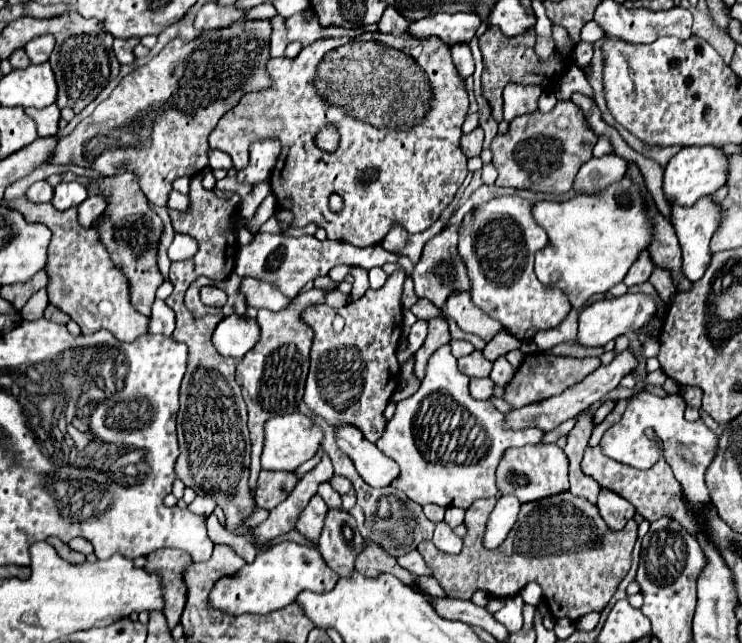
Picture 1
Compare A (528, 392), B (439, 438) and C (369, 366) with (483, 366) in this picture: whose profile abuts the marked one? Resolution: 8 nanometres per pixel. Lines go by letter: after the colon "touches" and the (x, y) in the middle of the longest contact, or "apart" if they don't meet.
A: apart
B: touches (459, 370)
C: apart

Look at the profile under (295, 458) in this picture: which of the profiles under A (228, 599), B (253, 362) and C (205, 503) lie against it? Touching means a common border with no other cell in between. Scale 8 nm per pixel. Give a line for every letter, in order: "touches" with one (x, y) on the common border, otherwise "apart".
A: apart
B: touches (266, 421)
C: apart

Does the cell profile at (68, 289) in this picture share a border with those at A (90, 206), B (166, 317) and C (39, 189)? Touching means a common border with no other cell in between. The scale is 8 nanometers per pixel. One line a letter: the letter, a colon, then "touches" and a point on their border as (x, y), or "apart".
A: touches (80, 223)
B: touches (148, 323)
C: touches (35, 202)

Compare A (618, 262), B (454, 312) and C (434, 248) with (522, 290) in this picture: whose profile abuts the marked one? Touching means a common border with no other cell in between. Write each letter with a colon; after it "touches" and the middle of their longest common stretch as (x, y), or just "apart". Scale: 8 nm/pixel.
A: touches (533, 264)
B: touches (484, 311)
C: touches (462, 259)

